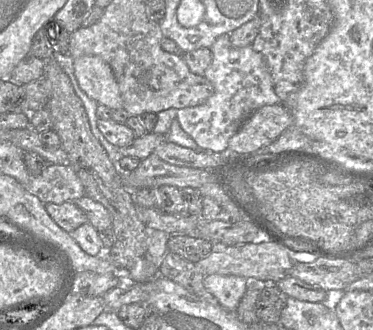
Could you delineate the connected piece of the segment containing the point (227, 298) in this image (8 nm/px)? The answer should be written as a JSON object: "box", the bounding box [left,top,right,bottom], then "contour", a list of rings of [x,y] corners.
{"box":[203,274,266,311],"contour":[[[211,274],[205,276],[203,282],[219,304],[229,311],[236,311],[247,288],[253,287],[262,291],[266,287],[263,280],[237,275]]]}

